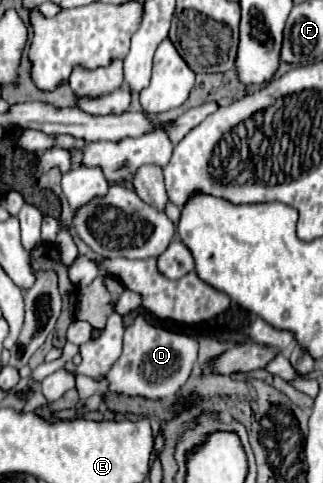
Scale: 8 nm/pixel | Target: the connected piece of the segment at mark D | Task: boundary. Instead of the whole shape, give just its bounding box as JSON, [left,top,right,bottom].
[106,314,198,400]

